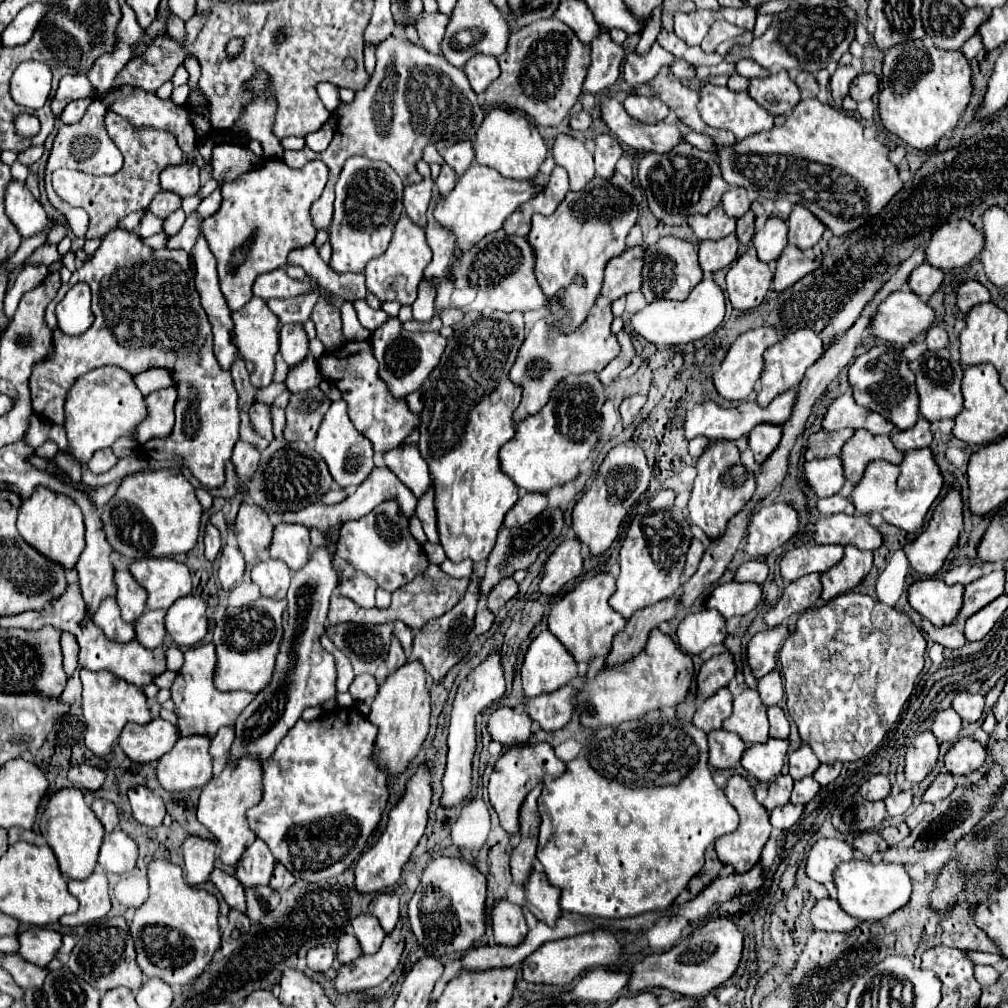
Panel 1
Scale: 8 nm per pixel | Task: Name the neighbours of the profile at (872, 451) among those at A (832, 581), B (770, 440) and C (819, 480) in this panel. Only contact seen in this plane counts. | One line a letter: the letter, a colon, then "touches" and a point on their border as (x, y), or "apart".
A: apart
B: apart
C: touches (842, 466)

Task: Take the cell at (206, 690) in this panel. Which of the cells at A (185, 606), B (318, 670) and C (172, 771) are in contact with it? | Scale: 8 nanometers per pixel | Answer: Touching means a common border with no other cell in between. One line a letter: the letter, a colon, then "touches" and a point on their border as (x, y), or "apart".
A: touches (191, 646)
B: touches (244, 709)
C: touches (197, 735)

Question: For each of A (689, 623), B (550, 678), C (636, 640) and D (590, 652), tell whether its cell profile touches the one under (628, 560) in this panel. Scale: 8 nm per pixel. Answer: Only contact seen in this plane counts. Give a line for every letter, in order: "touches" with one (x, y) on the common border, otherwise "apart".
A: apart
B: apart
C: touches (653, 603)
D: touches (611, 606)

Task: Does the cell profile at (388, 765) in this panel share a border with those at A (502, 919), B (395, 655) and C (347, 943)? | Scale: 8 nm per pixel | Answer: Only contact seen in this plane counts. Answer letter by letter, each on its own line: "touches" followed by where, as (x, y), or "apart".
A: apart
B: touches (398, 667)
C: apart

